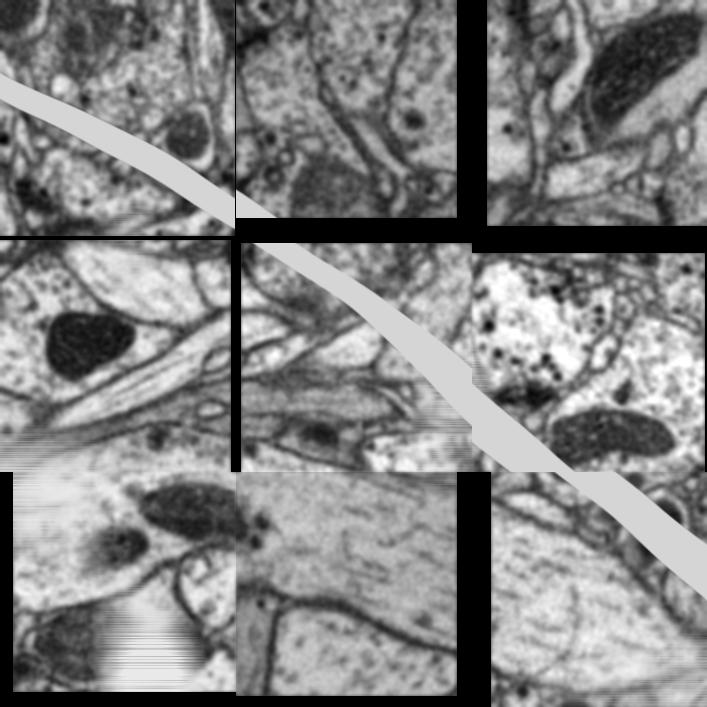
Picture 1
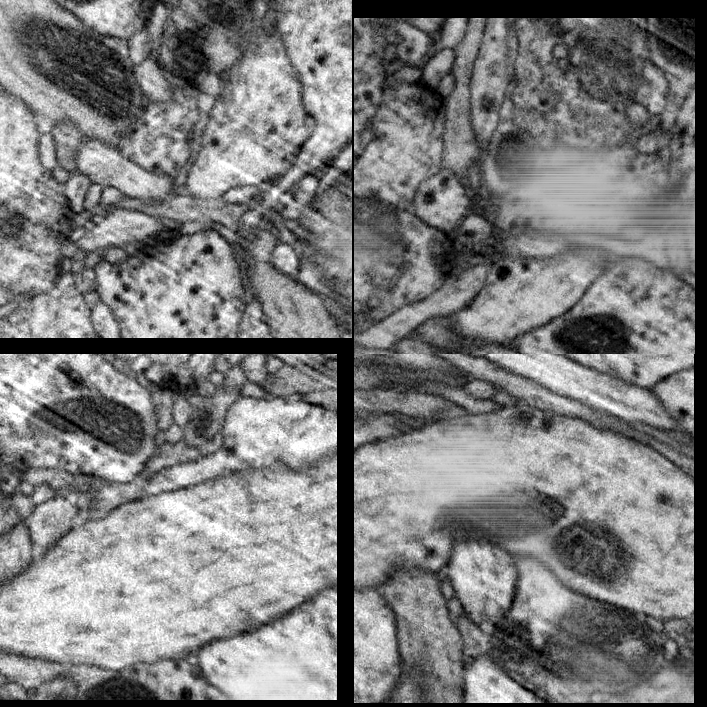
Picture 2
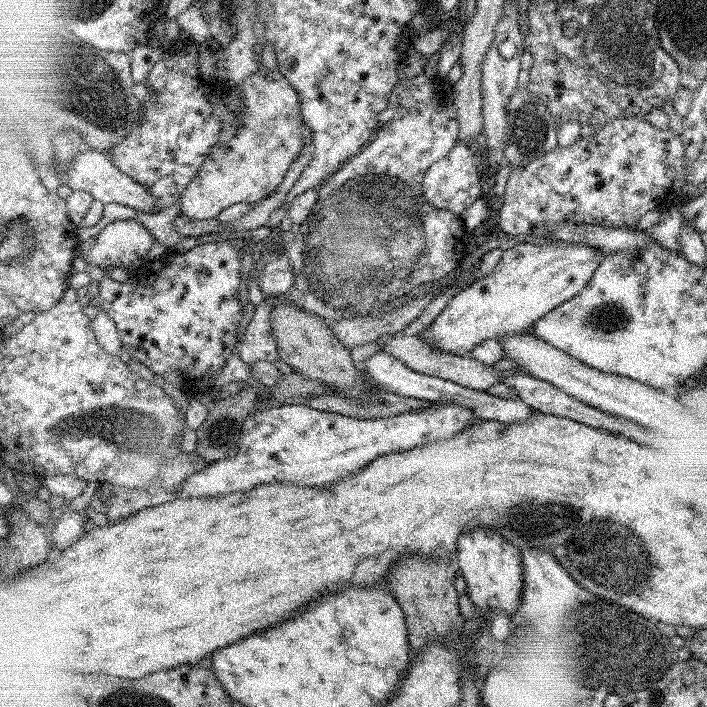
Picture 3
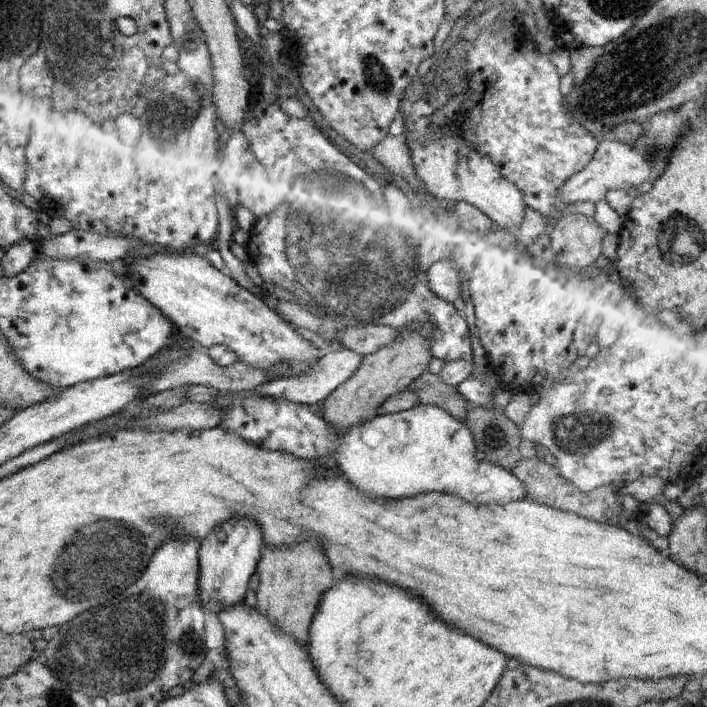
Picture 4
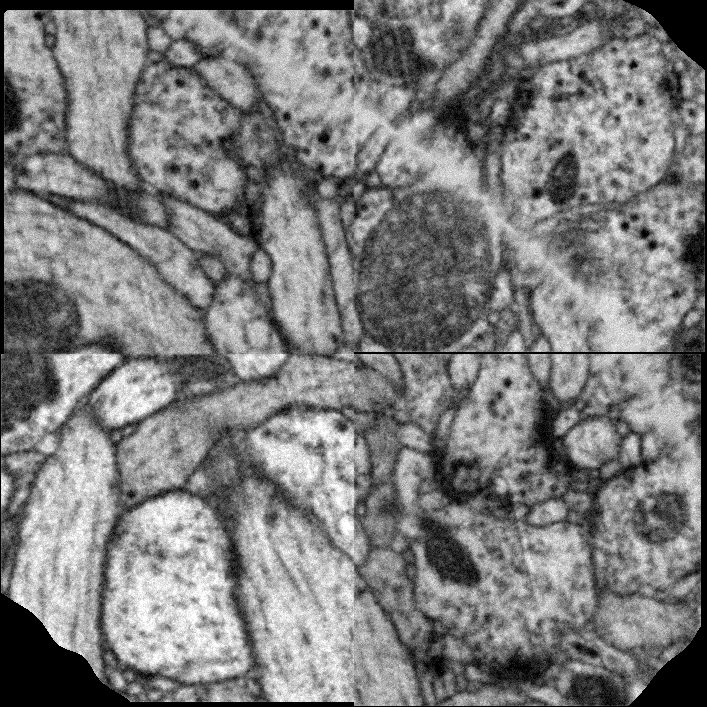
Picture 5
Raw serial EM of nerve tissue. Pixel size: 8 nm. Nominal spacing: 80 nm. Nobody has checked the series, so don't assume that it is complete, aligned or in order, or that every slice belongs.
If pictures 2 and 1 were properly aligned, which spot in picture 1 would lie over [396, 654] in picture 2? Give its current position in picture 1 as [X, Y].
[275, 657]

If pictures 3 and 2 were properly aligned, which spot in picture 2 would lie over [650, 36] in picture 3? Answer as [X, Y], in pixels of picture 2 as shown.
[638, 54]

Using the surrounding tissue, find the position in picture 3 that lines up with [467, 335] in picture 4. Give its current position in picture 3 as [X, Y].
[247, 332]

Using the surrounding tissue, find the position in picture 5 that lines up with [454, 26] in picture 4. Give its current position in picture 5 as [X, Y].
[654, 198]

